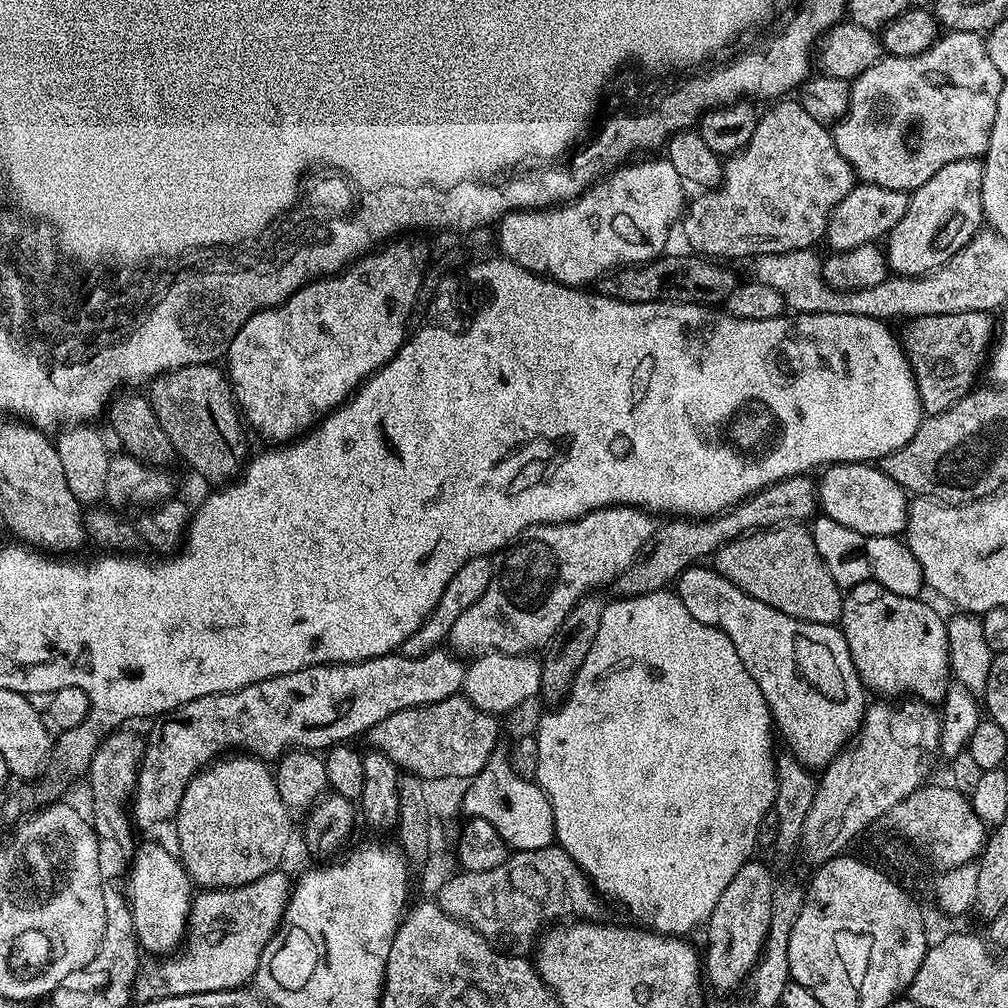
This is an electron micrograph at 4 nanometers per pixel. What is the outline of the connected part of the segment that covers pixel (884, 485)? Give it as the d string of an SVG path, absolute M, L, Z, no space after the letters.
M872 462L829 464L819 476L818 508L823 515L834 518L834 522L867 536L899 537L907 529L909 493L885 474L883 467Z

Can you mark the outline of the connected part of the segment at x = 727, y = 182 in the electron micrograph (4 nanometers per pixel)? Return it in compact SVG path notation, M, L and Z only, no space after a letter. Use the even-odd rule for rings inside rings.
M784 98L776 104L768 113L761 115L757 119L754 126L754 134L750 138L750 142L746 142L746 146L739 152L732 153L722 164L722 175L719 184L711 190L704 190L699 193L700 197L696 201L689 203L686 208L686 215L683 217L684 236L688 239L688 244L693 253L699 254L705 258L717 258L721 256L724 260L740 260L743 256L747 258L755 258L757 256L765 256L766 254L778 254L779 252L789 252L795 248L812 248L816 243L825 239L828 231L828 217L832 211L838 206L838 202L842 202L842 198L846 198L846 194L850 194L850 190L857 183L857 178L852 167L845 162L834 142L831 131L822 122L818 122L814 118L810 118L810 114L806 114L806 110L800 105L799 99Z

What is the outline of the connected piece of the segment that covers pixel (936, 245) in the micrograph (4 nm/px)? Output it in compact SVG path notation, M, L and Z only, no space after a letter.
M979 159L952 162L909 195L906 214L902 214L886 237L886 259L895 275L924 276L941 268L962 246L972 243L985 223L983 173L984 165Z

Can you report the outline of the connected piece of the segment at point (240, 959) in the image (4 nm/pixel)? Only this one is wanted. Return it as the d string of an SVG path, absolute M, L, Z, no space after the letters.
M275 870L246 885L216 887L200 890L192 897L192 915L188 917L190 931L179 949L159 958L148 958L141 963L136 973L134 996L141 1005L151 1000L206 994L207 992L232 992L240 990L244 983L251 981L260 965L260 956L268 948L272 936L284 918L288 898L292 894L293 881L289 873Z

